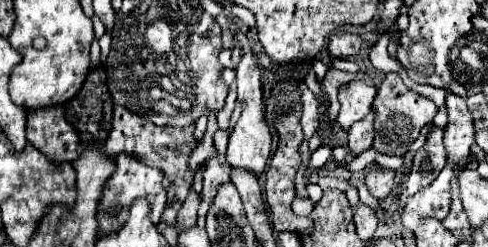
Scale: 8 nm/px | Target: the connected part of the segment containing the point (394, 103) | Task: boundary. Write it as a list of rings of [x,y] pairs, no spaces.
[[[388,73],[386,79],[380,83],[380,89],[374,97],[372,107],[376,109],[376,121],[374,121],[376,137],[372,147],[386,155],[402,155],[406,147],[416,141],[416,137],[420,135],[420,129],[426,123],[430,123],[438,111],[434,101],[410,91],[396,73]]]

